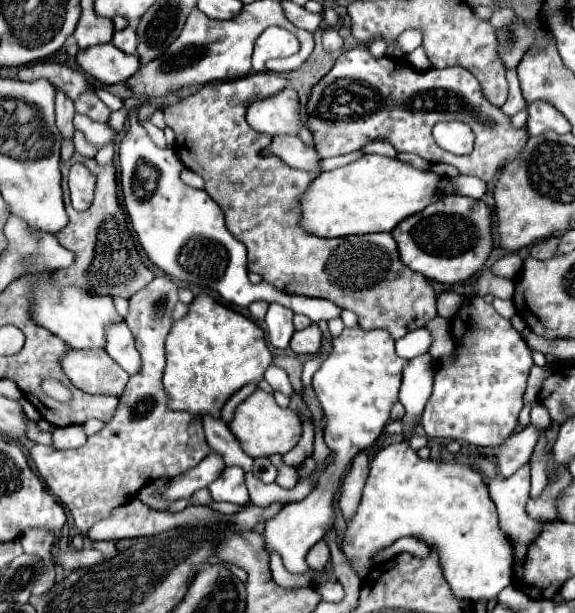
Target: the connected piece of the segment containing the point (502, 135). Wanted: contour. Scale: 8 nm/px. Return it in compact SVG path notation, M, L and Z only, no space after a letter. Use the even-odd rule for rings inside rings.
M368 48L344 50L338 56L334 68L316 84L316 88L312 88L312 94L308 100L306 126L314 134L314 142L316 142L316 150L320 154L320 158L350 154L354 150L360 150L364 144L368 144L372 140L388 140L398 152L414 152L428 162L452 164L462 174L476 176L484 182L490 182L504 164L516 160L516 156L528 142L528 130L524 126L514 128L510 122L510 116L506 116L498 106L492 106L486 100L486 96L480 88L480 82L468 70L464 70L460 66L452 66L452 68L442 68L442 70L428 68L428 70L420 72L420 70L414 70L402 58L384 56L384 58L376 60L368 52ZM442 120L460 120L472 128L472 132L476 136L472 154L456 156L450 152L442 152L442 148L432 138L432 126Z

